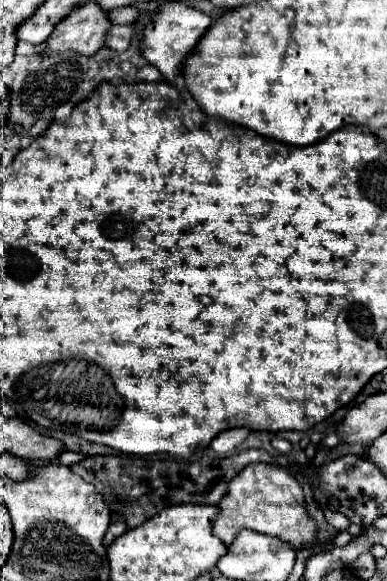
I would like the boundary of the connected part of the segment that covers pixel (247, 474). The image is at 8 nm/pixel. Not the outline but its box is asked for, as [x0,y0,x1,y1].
[214,463,316,547]

